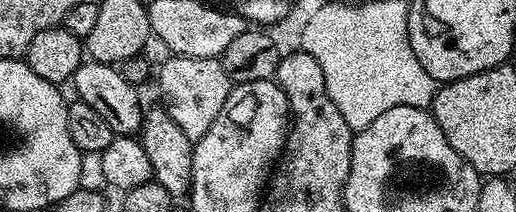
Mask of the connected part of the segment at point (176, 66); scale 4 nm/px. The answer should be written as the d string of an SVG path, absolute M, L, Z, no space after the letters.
M172 54L165 63L158 65L157 76L158 72L159 92L163 95L162 107L166 108L169 118L173 118L177 126L181 126L181 130L191 141L199 140L209 131L209 126L213 126L217 114L221 114L233 87L222 63L218 59Z

